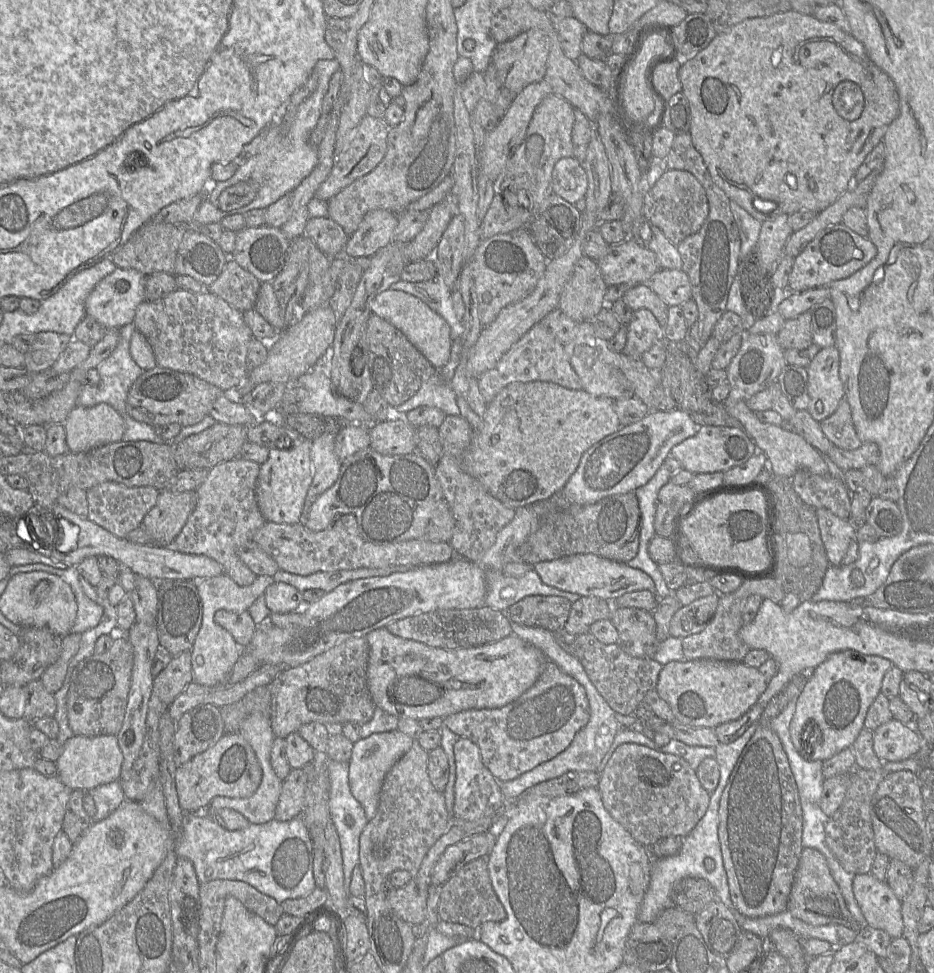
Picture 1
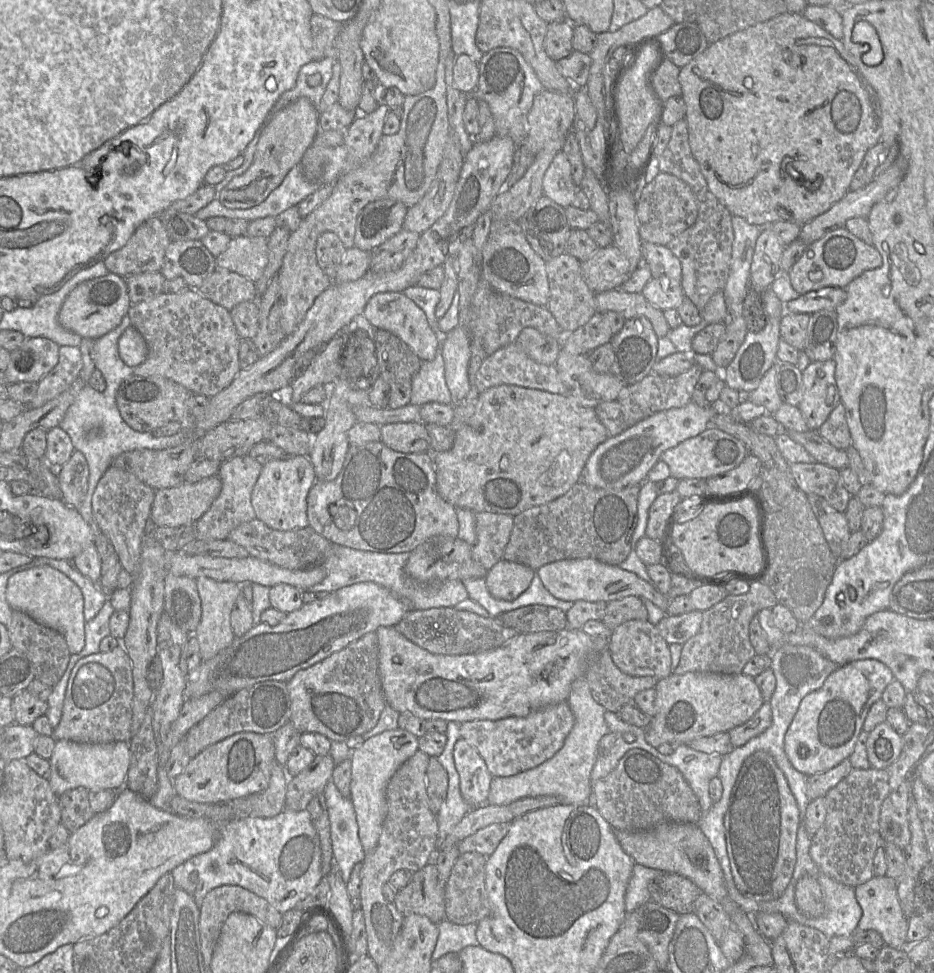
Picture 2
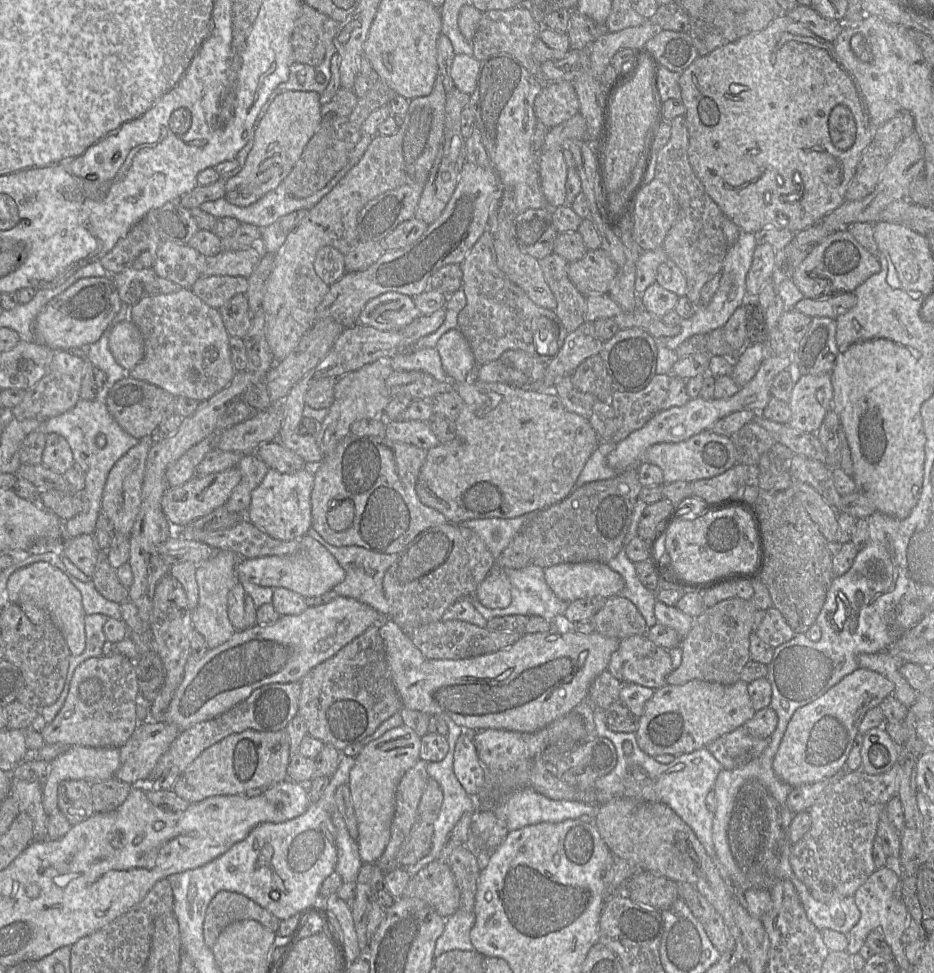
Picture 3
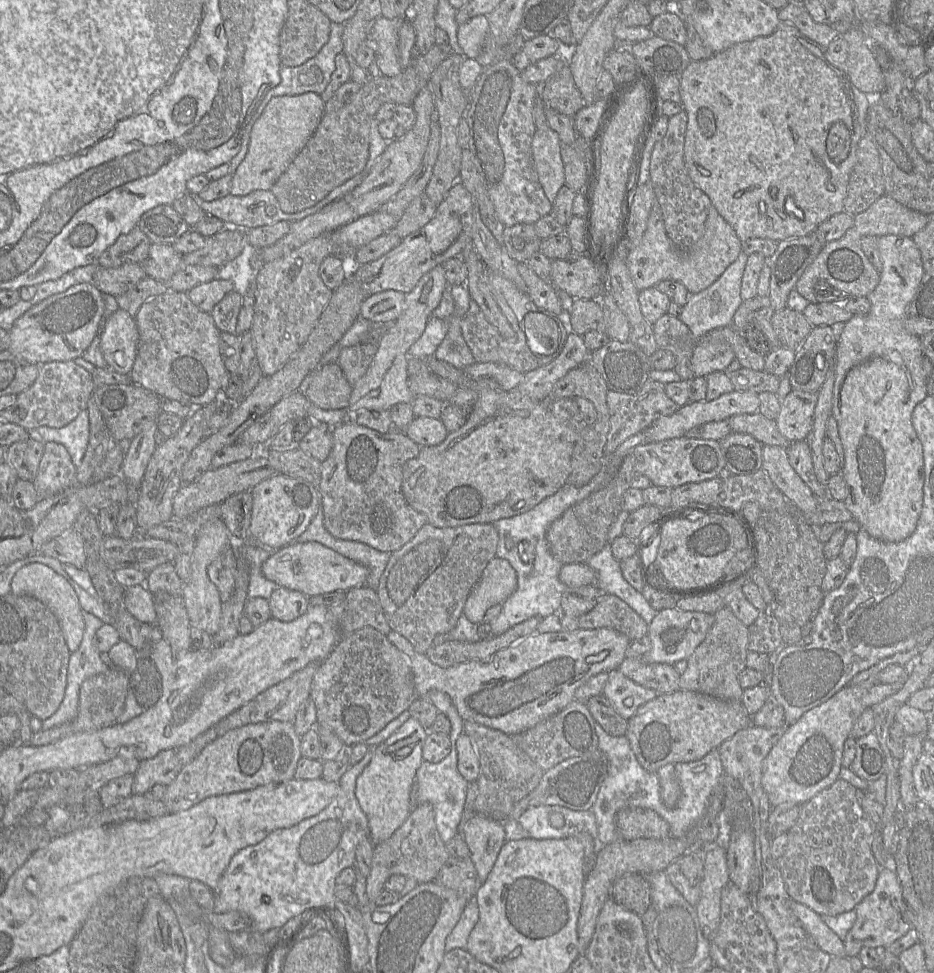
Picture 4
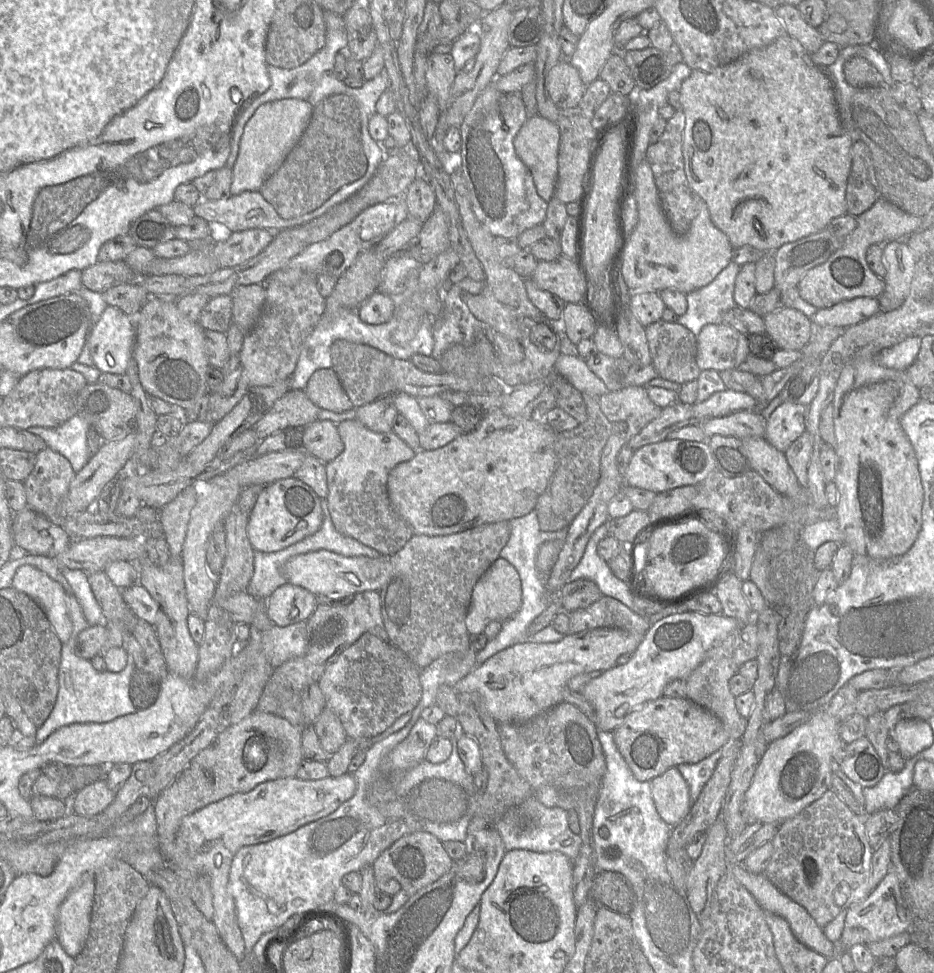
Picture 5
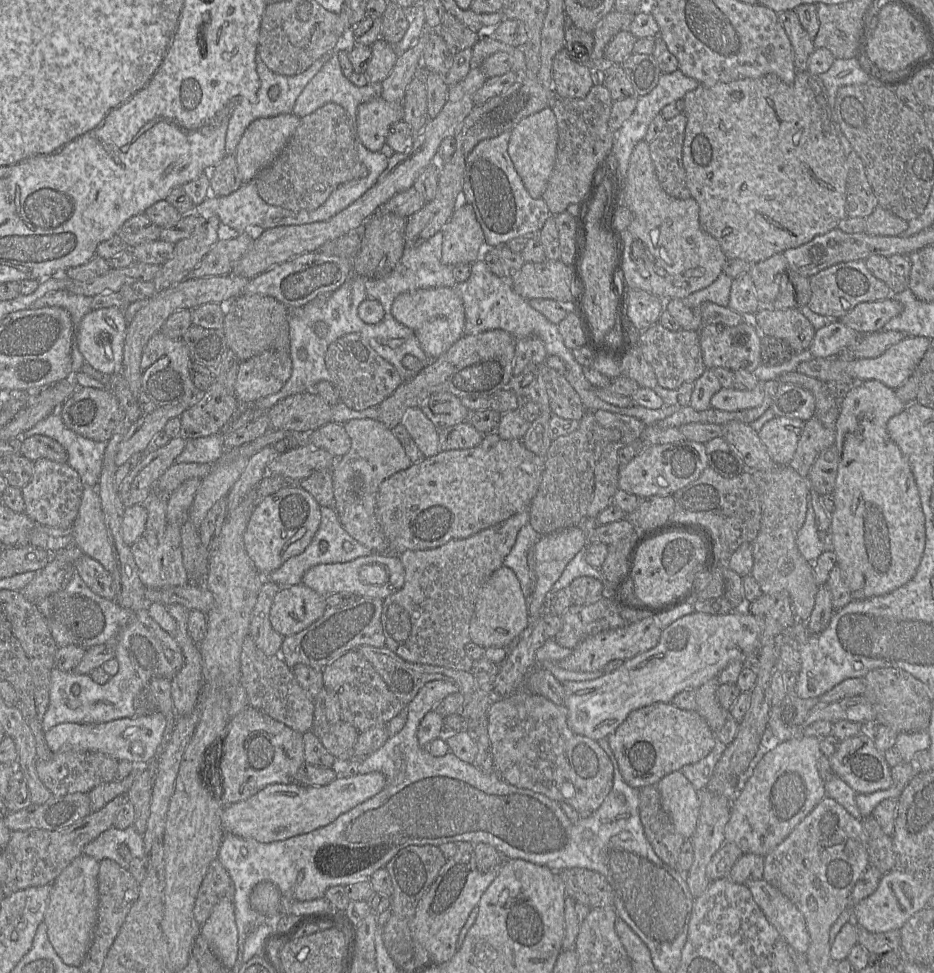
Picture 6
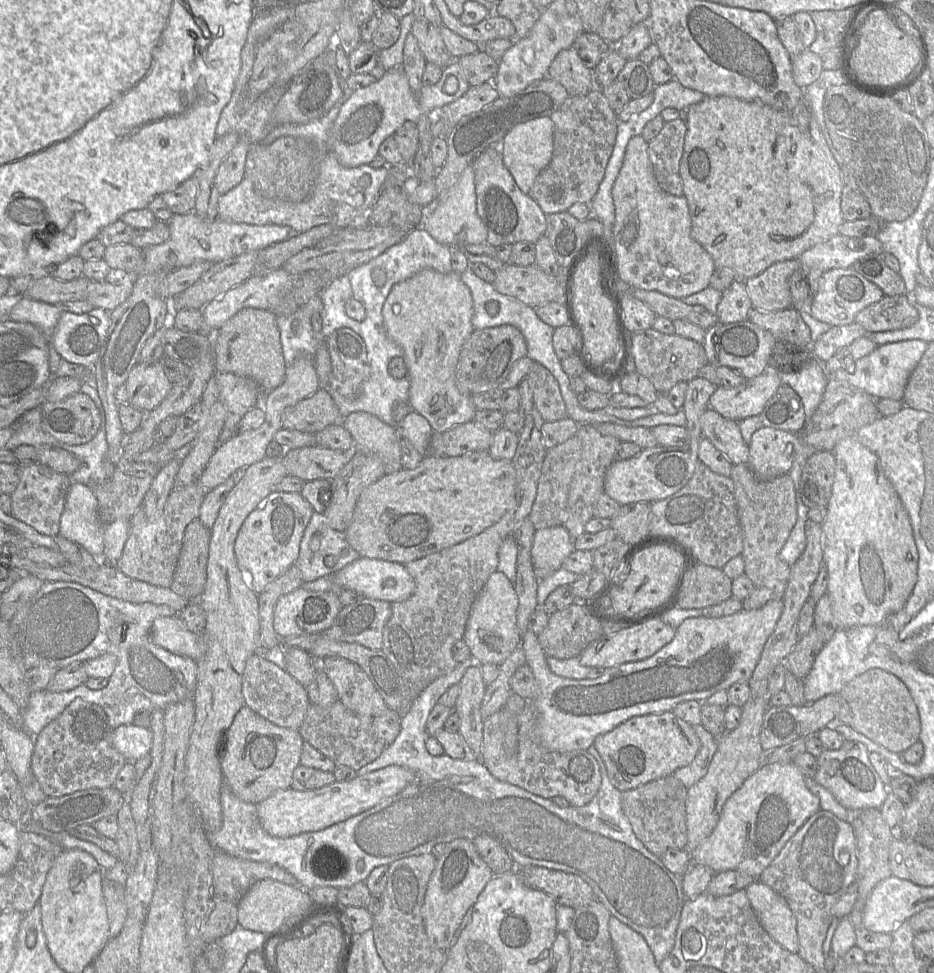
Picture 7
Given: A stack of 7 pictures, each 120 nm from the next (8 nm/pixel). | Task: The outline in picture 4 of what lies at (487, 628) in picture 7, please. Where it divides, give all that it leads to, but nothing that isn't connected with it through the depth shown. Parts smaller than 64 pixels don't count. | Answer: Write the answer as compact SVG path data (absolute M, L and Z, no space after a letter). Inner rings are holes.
M494 557L485 567L481 578L471 590L463 609L463 614L475 624L483 622L486 611L496 605L503 604L517 588L517 574L506 559Z

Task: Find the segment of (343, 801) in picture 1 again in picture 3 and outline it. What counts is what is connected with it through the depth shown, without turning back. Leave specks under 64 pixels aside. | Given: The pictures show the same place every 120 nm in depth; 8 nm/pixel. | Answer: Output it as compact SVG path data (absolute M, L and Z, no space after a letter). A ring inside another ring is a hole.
M335 809L332 822L336 830L337 864L335 871L342 878L343 883L356 882L363 865L357 840L350 835L346 823Z

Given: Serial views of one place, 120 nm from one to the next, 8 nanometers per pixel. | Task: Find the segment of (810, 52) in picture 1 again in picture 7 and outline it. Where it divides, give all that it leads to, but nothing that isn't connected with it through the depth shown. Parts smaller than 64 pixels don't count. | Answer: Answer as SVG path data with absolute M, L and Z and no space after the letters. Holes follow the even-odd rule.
M705 96L699 103L690 105L686 111L680 112L685 112L687 119L687 133L679 172L691 217L691 237L711 255L716 269L728 267L734 271L736 279L746 281L761 274L776 262L798 259L806 250L839 234L839 228L844 223L841 211L841 168L834 159L805 99L793 110L782 111L757 101L745 101L729 96Z

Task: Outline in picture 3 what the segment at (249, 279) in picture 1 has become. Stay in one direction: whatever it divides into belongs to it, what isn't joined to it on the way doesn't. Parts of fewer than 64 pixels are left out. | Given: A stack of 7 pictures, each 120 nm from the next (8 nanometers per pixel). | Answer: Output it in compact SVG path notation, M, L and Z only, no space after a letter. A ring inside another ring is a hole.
M228 275L201 276L191 287L191 291L204 303L216 309L236 294L245 294L247 289L247 278Z

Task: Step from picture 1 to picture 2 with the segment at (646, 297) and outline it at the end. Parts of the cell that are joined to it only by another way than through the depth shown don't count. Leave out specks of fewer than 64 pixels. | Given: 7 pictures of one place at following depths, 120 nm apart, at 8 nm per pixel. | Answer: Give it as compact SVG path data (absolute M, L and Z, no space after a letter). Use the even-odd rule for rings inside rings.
M621 289L595 293L595 308L597 313L618 312L626 320L644 316L649 319L659 338L670 331L664 311L648 302L642 293L629 293Z

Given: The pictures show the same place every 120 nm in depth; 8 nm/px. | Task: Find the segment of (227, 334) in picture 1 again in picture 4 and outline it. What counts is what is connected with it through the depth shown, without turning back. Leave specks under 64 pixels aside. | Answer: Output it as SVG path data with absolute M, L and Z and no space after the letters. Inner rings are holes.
M169 290L151 297L141 305L134 320L138 329L138 343L136 358L129 374L134 384L154 392L161 398L177 400L194 408L213 403L221 396L221 390L228 382L228 371L219 349L220 330L211 314L198 309L186 292Z

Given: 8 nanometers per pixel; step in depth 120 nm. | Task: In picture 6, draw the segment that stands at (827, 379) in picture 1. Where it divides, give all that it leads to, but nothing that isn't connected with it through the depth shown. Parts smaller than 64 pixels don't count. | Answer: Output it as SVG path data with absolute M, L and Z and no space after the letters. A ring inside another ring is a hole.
M775 416L767 421L758 432L770 458L777 466L791 462L805 422L797 418Z

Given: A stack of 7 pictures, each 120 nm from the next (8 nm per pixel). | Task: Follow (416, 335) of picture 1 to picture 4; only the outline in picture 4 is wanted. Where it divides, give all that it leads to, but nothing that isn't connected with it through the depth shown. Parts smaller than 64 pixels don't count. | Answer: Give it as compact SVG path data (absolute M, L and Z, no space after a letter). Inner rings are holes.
M384 291L368 296L361 304L359 316L377 324L394 323L404 309L405 294Z

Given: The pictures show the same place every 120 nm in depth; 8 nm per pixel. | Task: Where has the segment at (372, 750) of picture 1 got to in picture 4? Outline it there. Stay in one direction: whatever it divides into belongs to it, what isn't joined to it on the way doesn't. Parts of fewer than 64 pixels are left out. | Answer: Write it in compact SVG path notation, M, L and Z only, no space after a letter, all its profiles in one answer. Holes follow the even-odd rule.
M409 718L376 751L356 781L355 796L369 824L374 845L389 839L401 827L412 808L412 786L422 758L422 747L429 730L418 720Z

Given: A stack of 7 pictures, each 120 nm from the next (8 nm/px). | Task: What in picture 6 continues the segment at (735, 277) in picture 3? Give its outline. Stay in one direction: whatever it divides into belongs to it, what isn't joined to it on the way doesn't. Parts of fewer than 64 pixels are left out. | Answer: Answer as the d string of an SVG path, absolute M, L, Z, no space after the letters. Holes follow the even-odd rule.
M722 272L711 285L682 300L692 310L695 319L700 319L702 323L700 305L703 302L713 302L720 306L728 306L732 281L731 277Z

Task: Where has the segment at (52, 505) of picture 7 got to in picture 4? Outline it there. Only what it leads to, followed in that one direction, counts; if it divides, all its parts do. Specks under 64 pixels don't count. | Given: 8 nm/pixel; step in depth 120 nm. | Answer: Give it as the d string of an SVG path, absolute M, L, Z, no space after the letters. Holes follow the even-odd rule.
M45 442L38 471L32 480L39 499L55 495L75 482L76 467L60 443Z

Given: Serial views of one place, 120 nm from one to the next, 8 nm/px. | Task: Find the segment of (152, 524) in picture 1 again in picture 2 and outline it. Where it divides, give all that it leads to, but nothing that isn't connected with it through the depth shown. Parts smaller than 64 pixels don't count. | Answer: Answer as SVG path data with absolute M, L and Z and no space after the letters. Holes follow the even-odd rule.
M218 475L196 483L155 491L150 522L155 527L180 527L194 524L210 508L222 489Z

